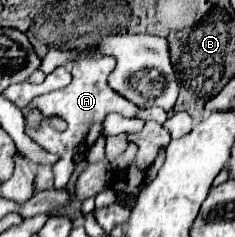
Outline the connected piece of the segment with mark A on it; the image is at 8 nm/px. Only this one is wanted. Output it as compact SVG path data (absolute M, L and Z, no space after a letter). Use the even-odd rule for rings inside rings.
M102 56L102 58L78 58L72 62L72 82L66 88L42 94L38 98L34 98L28 108L38 106L44 114L42 126L38 132L32 132L26 128L26 134L32 136L32 140L36 140L42 148L46 148L48 152L54 152L58 156L58 160L52 164L54 170L54 186L62 188L68 184L70 176L72 176L72 158L76 154L84 154L88 152L88 148L100 138L104 136L104 120L108 114L118 112L122 116L136 116L140 112L140 108L130 102L128 98L124 98L122 94L118 94L116 90L112 90L108 86L108 76L114 72L116 68L116 58L114 56ZM50 114L58 114L62 116L68 126L64 132L52 130L50 124L46 124L46 118Z

